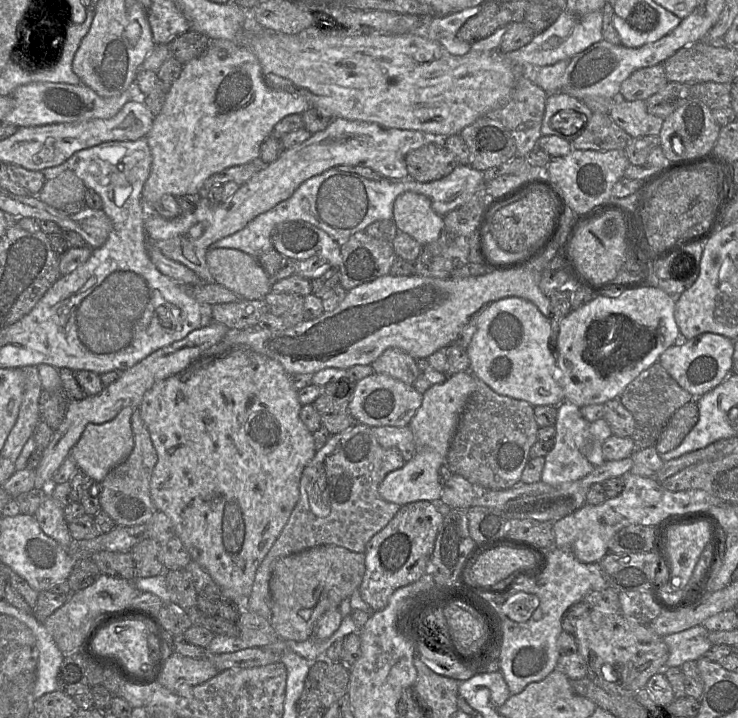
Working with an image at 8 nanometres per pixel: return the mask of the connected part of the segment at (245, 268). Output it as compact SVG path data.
M233 248L208 250L206 262L215 283L242 299L260 300L271 291L272 279L256 258Z

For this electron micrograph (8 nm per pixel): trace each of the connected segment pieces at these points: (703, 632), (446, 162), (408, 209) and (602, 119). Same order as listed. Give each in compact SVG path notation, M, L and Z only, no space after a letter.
M699 624L681 632L663 637L669 649L665 668L681 667L687 661L697 661L713 646L708 639L708 630Z
M430 139L405 157L408 176L426 183L448 176L459 164L456 156L439 139Z
M415 192L399 195L393 206L393 220L404 232L422 246L436 241L444 230L444 217L437 214L428 197Z
M593 112L584 131L573 141L572 149L578 150L625 150L632 137L618 126L608 112Z

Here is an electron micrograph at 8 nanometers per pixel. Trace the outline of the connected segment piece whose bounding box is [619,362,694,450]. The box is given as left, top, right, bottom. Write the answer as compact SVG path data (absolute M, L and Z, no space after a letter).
M657 362L643 371L623 391L619 400L632 414L635 420L635 430L632 440L635 450L655 447L662 431L672 415L683 405L694 400L692 394L683 389Z

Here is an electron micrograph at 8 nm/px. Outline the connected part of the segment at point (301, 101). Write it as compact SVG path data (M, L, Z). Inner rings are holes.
M211 39L206 51L201 56L188 61L183 66L179 77L171 84L166 85L165 103L161 112L154 117L152 128L146 136L152 154L152 166L150 175L142 191L143 203L146 207L152 209L152 205L165 194L179 196L201 193L205 180L212 174L231 166L246 164L251 161L260 161L259 155L261 144L271 135L274 126L288 115L302 115L310 107L311 104L303 96L292 94L284 90L270 88L264 81L260 63L253 52L227 39Z

